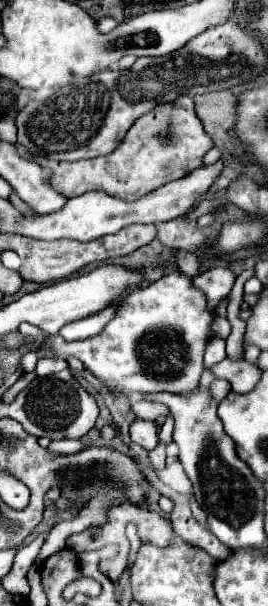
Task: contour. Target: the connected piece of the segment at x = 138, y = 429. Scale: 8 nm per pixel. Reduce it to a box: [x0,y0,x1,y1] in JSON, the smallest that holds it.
[131,419,159,451]

